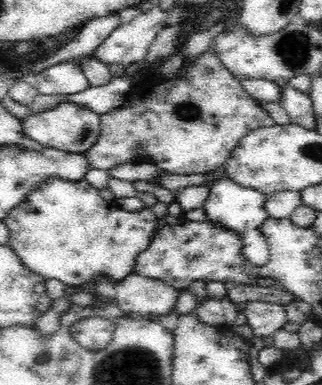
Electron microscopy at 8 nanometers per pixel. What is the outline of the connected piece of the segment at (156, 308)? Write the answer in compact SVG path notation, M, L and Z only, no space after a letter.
M136 272L128 274L122 281L114 282L115 305L124 313L149 319L150 315L168 315L179 302L176 288L164 280L144 277Z

